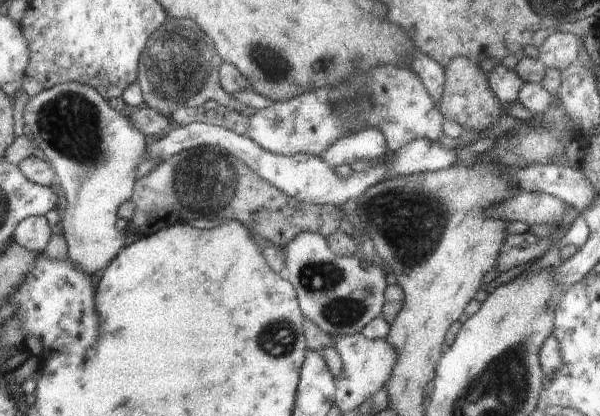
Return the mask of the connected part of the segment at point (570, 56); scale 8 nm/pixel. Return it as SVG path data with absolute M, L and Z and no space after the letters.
M558 32L546 37L537 47L538 60L545 66L553 67L561 72L570 65L577 63L579 49L583 39L570 32Z

